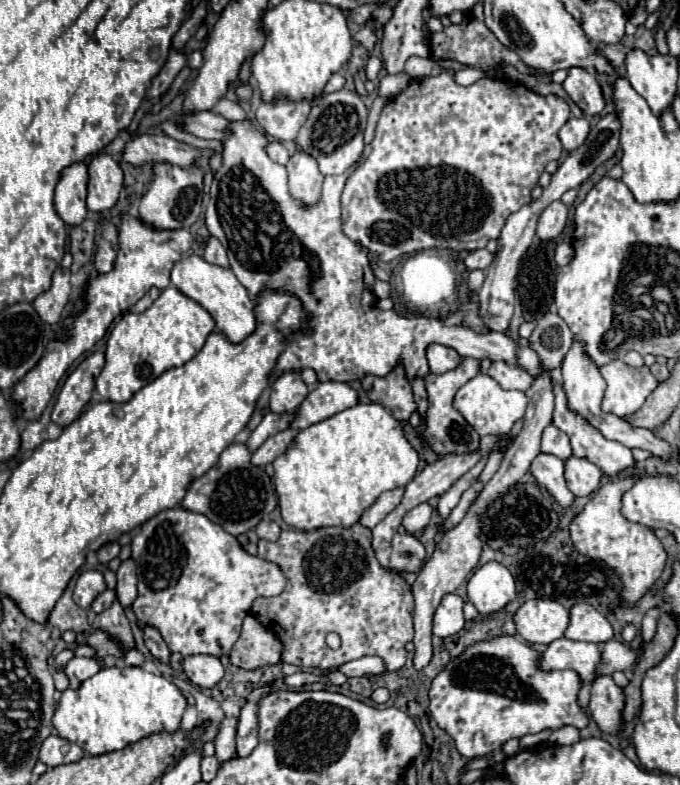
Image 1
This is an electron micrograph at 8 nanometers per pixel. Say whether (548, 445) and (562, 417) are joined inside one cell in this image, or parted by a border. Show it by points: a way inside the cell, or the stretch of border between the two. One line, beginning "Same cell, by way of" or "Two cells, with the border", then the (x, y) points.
Two cells, with the border (552, 423), (559, 430), (561, 430), (561, 432), (564, 432), (569, 437), (573, 455)

